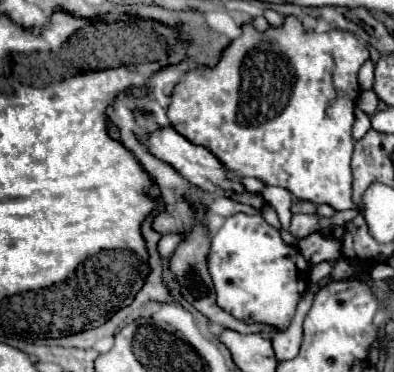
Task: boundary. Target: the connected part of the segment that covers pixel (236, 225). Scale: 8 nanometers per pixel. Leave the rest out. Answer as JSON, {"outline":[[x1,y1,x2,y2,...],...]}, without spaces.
{"outline":[[235,213,225,219,219,233,211,239,207,269,217,291,217,305,221,309,233,313,233,317,241,321,269,321,269,325,277,325,277,329,289,327,295,315,295,307,307,289,309,277,309,263,303,259,299,249,287,245,281,239,281,233,273,229,259,213,257,215]]}

